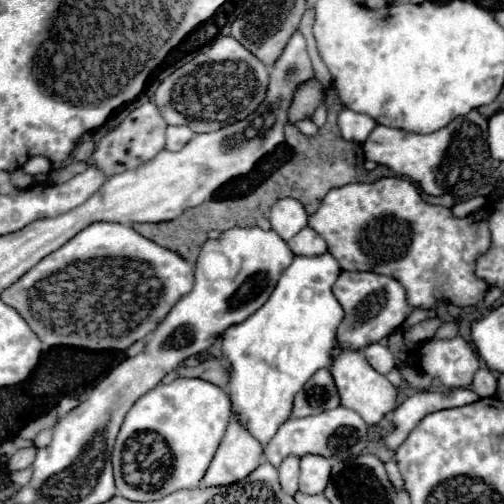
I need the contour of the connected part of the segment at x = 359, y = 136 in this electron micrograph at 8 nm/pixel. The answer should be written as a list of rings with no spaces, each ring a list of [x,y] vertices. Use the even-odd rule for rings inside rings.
[[[341,110],[339,114],[339,128],[341,128],[341,136],[345,140],[351,142],[365,142],[367,136],[373,132],[375,128],[375,120],[367,114],[359,114],[359,112],[351,112],[351,110]]]

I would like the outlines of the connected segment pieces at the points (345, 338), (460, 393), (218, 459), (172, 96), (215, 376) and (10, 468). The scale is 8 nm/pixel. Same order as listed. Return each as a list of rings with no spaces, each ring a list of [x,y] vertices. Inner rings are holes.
[[[341,272],[333,286],[333,294],[345,310],[345,320],[337,330],[339,346],[333,350],[333,354],[339,354],[343,344],[351,350],[357,350],[387,338],[413,312],[411,304],[407,302],[405,288],[395,278],[375,272]]]
[[[455,388],[455,390],[441,390],[441,392],[415,392],[407,400],[403,400],[393,410],[393,430],[387,432],[381,440],[383,446],[389,450],[397,450],[409,432],[427,416],[447,408],[459,408],[479,400],[473,390]]]
[[[233,418],[199,488],[227,486],[249,476],[263,456],[261,444]]]
[[[219,36],[199,56],[175,70],[155,90],[155,104],[169,126],[189,126],[195,134],[213,132],[253,114],[265,98],[269,68],[235,38]]]
[[[213,358],[213,360],[205,360],[203,364],[195,366],[195,368],[187,368],[187,366],[179,366],[177,370],[173,370],[171,374],[165,376],[163,382],[171,382],[173,378],[179,378],[179,376],[189,376],[189,378],[203,378],[211,384],[217,384],[217,386],[225,386],[227,384],[227,378],[229,378],[229,364],[223,360],[223,358]]]
[[[23,448],[23,450],[15,452],[5,464],[7,472],[17,472],[17,470],[23,470],[23,468],[31,466],[33,460],[35,460],[35,452],[37,452],[35,448]]]

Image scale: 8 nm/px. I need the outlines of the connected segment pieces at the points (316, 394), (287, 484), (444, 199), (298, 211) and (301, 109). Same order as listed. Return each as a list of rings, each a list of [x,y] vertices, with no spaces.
[[[321,368],[311,380],[299,390],[293,402],[293,418],[313,416],[339,406],[339,394],[327,368]]]
[[[287,456],[283,460],[283,464],[279,466],[279,482],[283,492],[295,496],[295,492],[299,490],[299,458]]]
[[[425,193],[421,194],[423,200],[429,204],[439,204],[445,208],[451,208],[455,204],[455,196],[453,194],[443,194],[441,196],[431,196]]]
[[[281,198],[271,206],[269,216],[271,228],[283,236],[283,240],[291,240],[297,232],[301,232],[307,226],[307,212],[303,210],[303,204],[295,198]]]
[[[315,78],[301,84],[289,108],[289,122],[297,124],[299,120],[311,118],[313,112],[323,104],[323,98],[325,98],[325,88]]]

